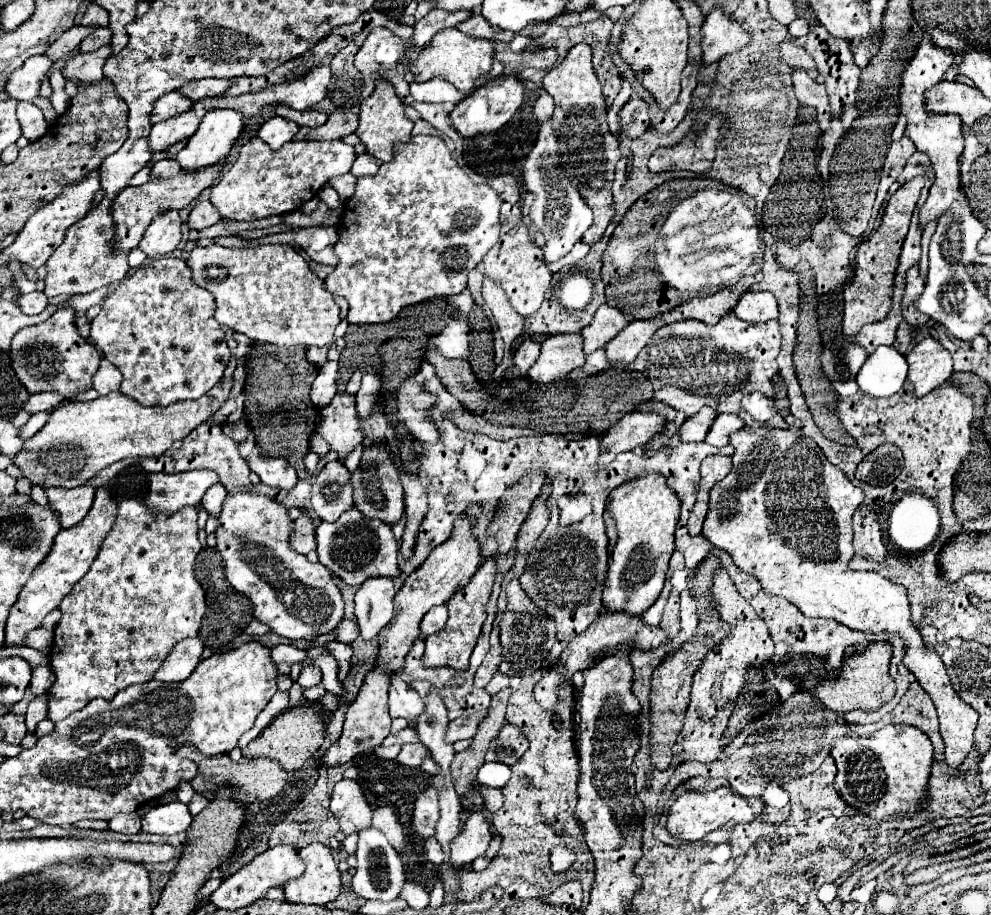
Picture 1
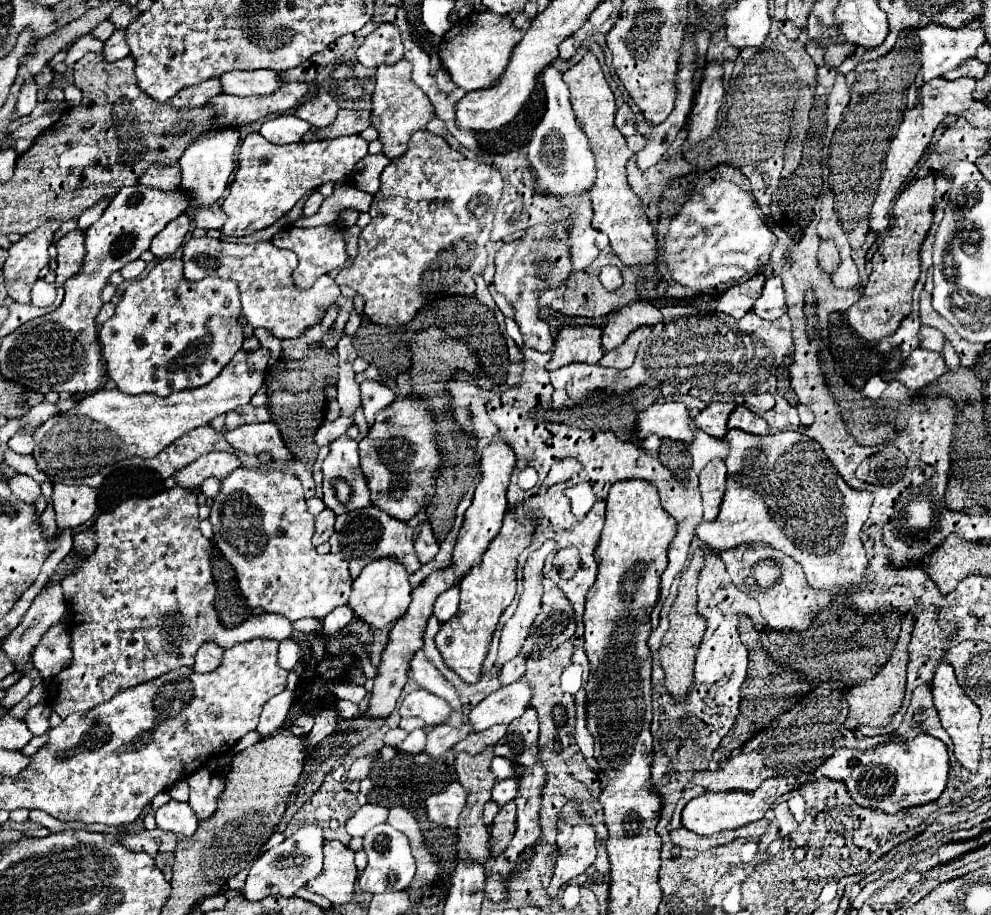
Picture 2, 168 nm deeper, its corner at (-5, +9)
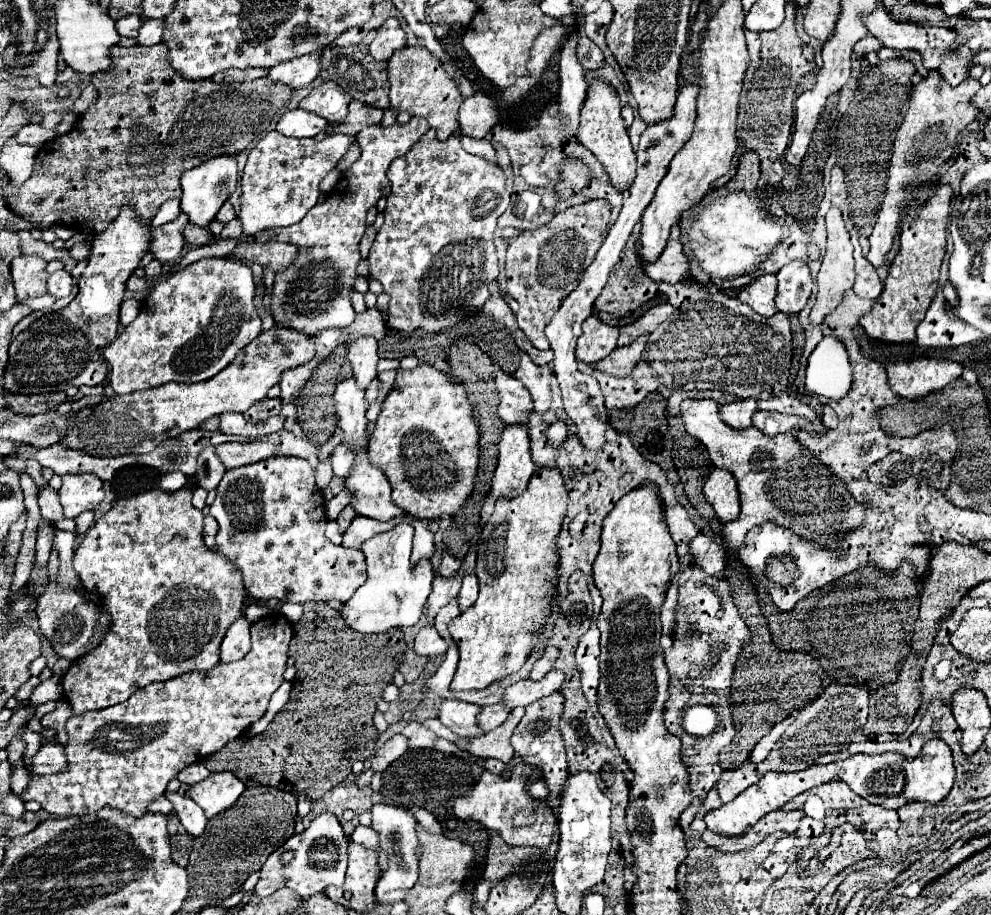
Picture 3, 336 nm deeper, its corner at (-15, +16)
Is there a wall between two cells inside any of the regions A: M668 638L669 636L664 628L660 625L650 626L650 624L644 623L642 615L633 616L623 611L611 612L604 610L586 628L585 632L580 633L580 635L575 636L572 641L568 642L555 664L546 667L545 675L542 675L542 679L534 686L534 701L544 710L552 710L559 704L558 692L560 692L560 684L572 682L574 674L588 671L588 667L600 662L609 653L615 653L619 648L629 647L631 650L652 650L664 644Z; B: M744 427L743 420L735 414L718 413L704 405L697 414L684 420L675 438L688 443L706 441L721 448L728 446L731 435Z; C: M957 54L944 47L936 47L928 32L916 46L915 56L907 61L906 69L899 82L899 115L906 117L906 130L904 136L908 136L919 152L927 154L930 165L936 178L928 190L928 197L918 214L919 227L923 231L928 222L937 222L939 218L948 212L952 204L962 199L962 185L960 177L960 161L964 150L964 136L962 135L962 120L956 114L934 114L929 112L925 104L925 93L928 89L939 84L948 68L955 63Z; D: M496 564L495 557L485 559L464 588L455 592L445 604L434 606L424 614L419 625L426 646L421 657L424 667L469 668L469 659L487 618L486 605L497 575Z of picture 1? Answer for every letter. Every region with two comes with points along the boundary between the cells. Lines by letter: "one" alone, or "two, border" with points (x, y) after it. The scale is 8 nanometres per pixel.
A: one
B: two, border (718, 413), (704, 436), (705, 440)
C: one
D: two, border (445, 604), (447, 619), (444, 625), (438, 631), (430, 633), (424, 638)

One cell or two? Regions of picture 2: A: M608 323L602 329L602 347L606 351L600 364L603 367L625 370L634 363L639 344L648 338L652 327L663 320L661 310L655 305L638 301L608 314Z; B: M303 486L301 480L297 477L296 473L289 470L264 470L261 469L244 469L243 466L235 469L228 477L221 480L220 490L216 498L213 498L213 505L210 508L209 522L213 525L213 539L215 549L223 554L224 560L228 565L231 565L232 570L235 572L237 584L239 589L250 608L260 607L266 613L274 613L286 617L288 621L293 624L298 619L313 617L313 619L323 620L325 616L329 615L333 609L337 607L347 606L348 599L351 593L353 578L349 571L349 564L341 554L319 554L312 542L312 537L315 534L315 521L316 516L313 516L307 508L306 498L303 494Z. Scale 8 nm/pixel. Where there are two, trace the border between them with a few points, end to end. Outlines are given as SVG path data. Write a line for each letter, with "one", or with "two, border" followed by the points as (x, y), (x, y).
A: two, border (651, 327), (644, 325), (637, 328), (618, 346), (606, 352)
B: one

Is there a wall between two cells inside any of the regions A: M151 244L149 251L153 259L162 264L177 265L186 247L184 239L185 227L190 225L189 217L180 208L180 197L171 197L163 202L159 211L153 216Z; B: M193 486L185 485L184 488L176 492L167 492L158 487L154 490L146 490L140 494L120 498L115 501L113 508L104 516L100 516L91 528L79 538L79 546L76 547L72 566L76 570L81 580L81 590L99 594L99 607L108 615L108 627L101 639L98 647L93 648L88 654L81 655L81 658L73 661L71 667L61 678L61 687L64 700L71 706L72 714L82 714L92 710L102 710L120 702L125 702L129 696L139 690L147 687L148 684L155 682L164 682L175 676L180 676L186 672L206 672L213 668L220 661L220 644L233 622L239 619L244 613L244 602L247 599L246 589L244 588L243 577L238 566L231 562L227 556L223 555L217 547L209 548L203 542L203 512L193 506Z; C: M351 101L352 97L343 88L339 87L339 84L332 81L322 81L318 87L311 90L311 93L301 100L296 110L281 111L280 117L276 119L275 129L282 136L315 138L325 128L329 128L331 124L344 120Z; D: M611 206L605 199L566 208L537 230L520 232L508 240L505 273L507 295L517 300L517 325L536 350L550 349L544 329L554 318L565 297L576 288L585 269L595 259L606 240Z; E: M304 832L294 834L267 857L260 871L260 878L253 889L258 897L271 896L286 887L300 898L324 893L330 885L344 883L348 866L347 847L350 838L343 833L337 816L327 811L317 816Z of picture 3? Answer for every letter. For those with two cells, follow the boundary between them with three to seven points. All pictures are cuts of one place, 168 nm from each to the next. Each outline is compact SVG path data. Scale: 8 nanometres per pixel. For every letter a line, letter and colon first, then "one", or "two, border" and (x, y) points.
A: two, border (181, 212), (170, 221), (154, 227)
B: one
C: two, border (298, 108), (301, 107), (317, 113), (329, 125)
D: one
E: one

